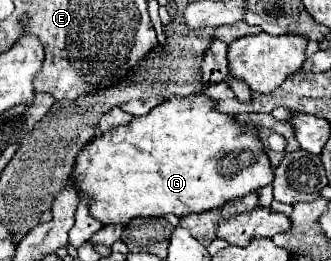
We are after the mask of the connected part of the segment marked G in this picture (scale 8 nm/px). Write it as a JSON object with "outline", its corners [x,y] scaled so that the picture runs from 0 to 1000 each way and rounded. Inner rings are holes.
{"outline":[[[520,368],[459,414],[441,444],[417,444],[381,483],[332,490],[266,536],[224,613],[211,667],[218,713],[236,728],[242,759],[272,759],[272,828],[308,858],[381,866],[399,835],[417,828],[477,835],[526,820],[544,835],[580,812],[665,797],[689,766],[798,720],[828,690],[822,636],[804,582],[792,575],[779,513],[713,475],[701,452],[707,444],[647,421],[647,398],[622,368]]]}

